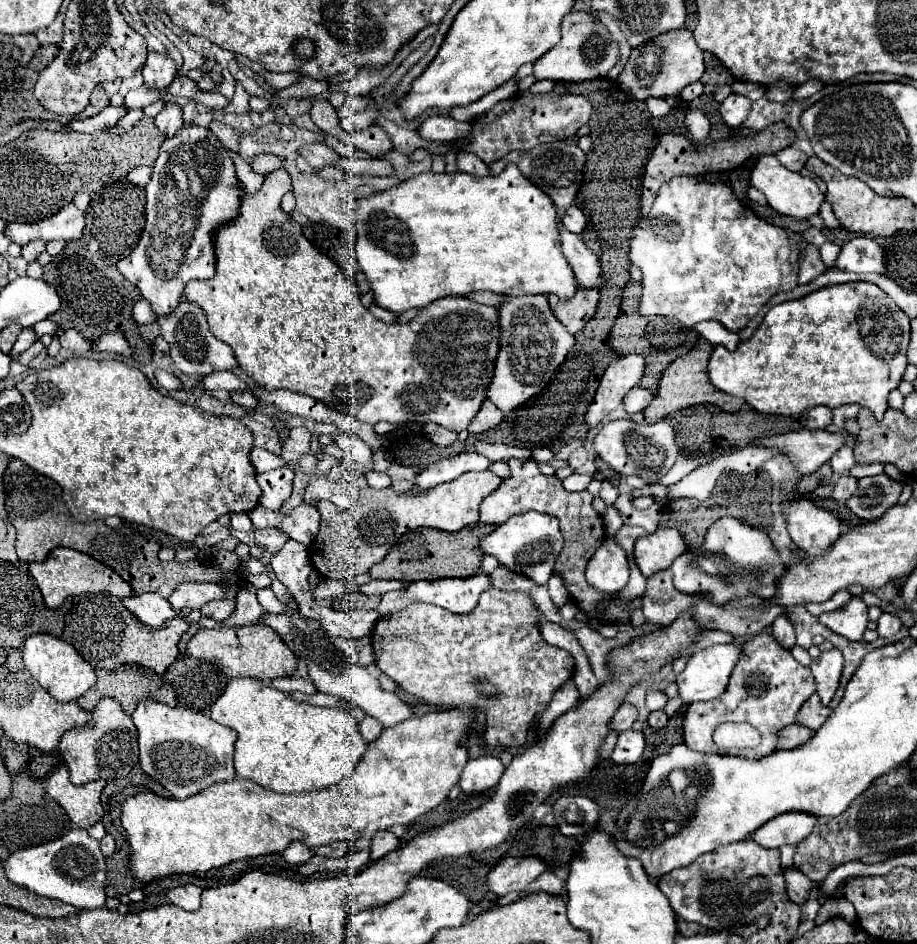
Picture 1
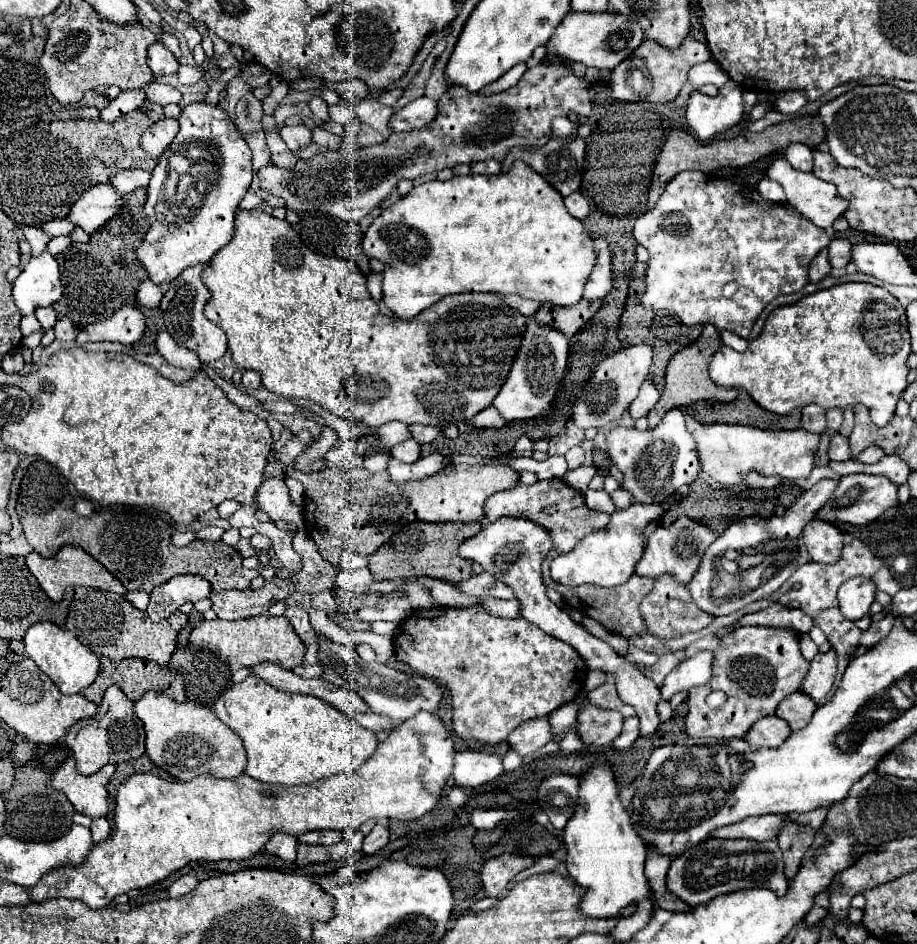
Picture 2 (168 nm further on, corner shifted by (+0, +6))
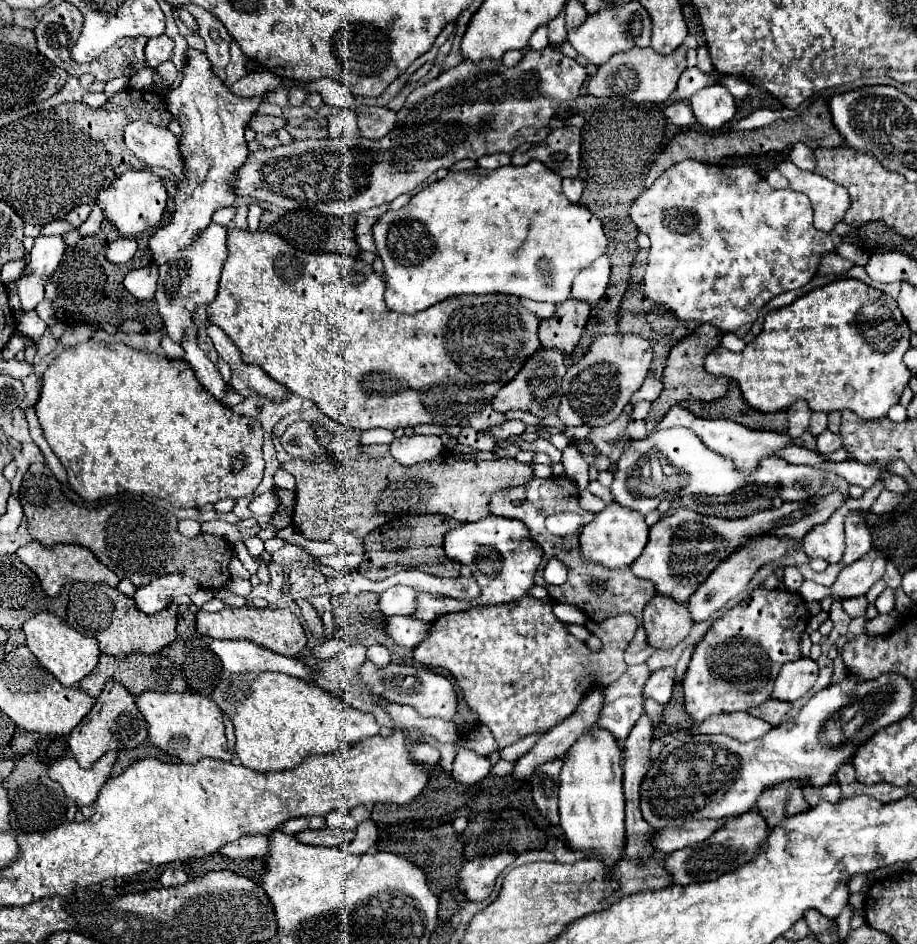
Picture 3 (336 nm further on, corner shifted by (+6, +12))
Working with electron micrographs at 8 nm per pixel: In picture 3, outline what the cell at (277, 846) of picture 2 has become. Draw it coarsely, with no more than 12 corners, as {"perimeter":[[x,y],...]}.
{"perimeter":[[241,836],[223,846],[227,858],[263,858],[267,836]]}

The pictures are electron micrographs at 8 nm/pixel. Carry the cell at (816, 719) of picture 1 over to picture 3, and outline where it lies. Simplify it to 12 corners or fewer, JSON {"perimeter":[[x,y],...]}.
{"perimeter":[[767,700],[747,714],[763,718],[777,726],[789,712],[791,704]]}

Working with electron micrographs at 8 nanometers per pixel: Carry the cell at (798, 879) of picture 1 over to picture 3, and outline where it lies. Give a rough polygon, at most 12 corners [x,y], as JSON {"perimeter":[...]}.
{"perimeter":[[801,784],[767,788],[757,800],[769,828],[805,812]]}

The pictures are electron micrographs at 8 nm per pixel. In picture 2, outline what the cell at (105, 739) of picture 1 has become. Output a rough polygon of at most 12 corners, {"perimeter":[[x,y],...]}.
{"perimeter":[[105,690],[97,718],[67,730],[75,770],[139,758],[145,732],[133,702]]}

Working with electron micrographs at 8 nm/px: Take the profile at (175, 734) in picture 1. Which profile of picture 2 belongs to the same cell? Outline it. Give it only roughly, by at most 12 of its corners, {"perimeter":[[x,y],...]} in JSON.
{"perimeter":[[145,692],[147,756],[183,782],[237,778],[241,738],[213,710]]}

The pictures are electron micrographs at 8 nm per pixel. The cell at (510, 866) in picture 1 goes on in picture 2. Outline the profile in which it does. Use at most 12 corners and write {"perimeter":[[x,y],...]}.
{"perimeter":[[503,854],[481,870],[487,896],[499,896],[531,856]]}

